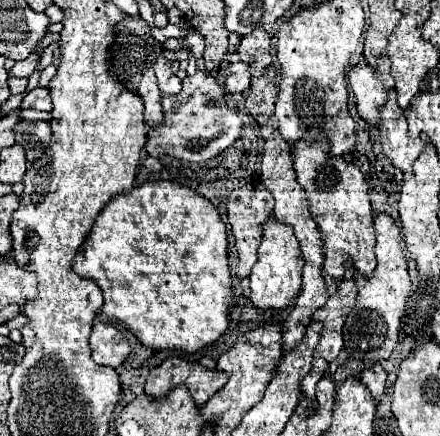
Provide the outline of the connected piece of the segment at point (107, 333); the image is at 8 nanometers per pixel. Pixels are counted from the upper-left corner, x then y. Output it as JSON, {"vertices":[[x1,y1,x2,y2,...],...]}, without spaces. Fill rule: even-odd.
{"vertices":[[101,321,93,325,89,343,93,351,93,361,115,369,127,359,131,351,125,335,119,329,115,329,111,323,101,323]]}

